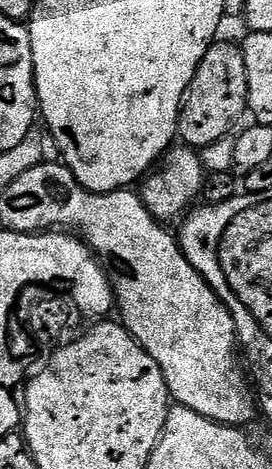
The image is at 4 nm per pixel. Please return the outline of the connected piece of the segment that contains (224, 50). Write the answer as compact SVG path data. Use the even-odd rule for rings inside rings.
M214 42L209 52L203 57L195 77L191 81L188 91L185 92L185 102L181 104L181 117L177 120L177 135L182 144L194 149L211 145L211 141L219 141L230 134L233 126L241 119L241 114L246 114L249 106L247 93L247 69L245 68L245 52L240 46L233 43Z

